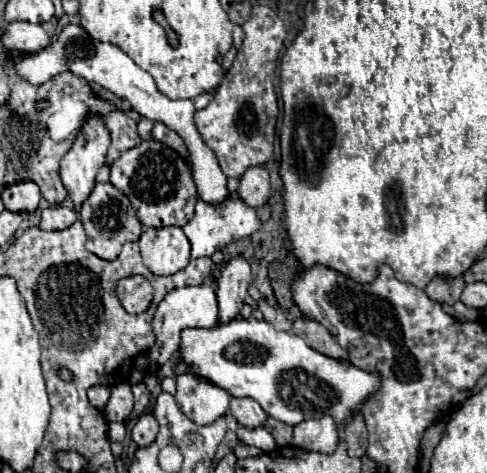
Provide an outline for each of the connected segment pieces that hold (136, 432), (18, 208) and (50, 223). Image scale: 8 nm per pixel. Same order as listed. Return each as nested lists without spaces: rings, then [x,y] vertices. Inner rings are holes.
[[[145,414],[137,420],[137,424],[133,426],[133,440],[137,442],[139,448],[149,446],[157,436],[157,422],[151,414]]]
[[[21,182],[21,184],[7,186],[7,188],[3,188],[1,200],[9,212],[19,212],[19,214],[35,212],[41,202],[39,186],[35,182]]]
[[[55,206],[55,208],[43,210],[39,228],[41,230],[65,230],[75,220],[77,220],[77,212],[75,210],[71,210],[67,206]]]

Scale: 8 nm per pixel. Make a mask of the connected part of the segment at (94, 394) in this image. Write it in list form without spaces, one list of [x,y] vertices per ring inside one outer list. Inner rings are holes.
[[[93,386],[93,388],[87,392],[89,402],[91,402],[95,408],[99,408],[99,410],[103,410],[103,406],[107,404],[109,394],[111,394],[109,386]]]

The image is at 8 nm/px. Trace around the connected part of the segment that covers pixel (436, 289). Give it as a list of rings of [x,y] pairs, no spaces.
[[[461,276],[455,278],[453,282],[445,282],[445,280],[441,280],[441,278],[435,278],[435,280],[425,288],[425,292],[427,292],[427,296],[429,296],[431,300],[435,300],[435,302],[439,302],[439,304],[449,304],[449,306],[453,306],[455,302],[459,302],[459,296],[461,296],[463,288],[465,288],[465,282],[463,282]]]

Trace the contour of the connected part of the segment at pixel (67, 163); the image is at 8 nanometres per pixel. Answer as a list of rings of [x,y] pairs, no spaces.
[[[89,114],[87,120],[83,122],[83,126],[79,128],[79,134],[77,134],[71,150],[61,160],[61,180],[63,180],[63,186],[67,188],[69,196],[75,202],[75,210],[81,208],[83,200],[93,190],[93,186],[95,186],[95,174],[105,164],[105,156],[107,156],[109,144],[111,144],[111,136],[109,136],[109,130],[107,130],[107,126],[103,122],[103,116]]]

